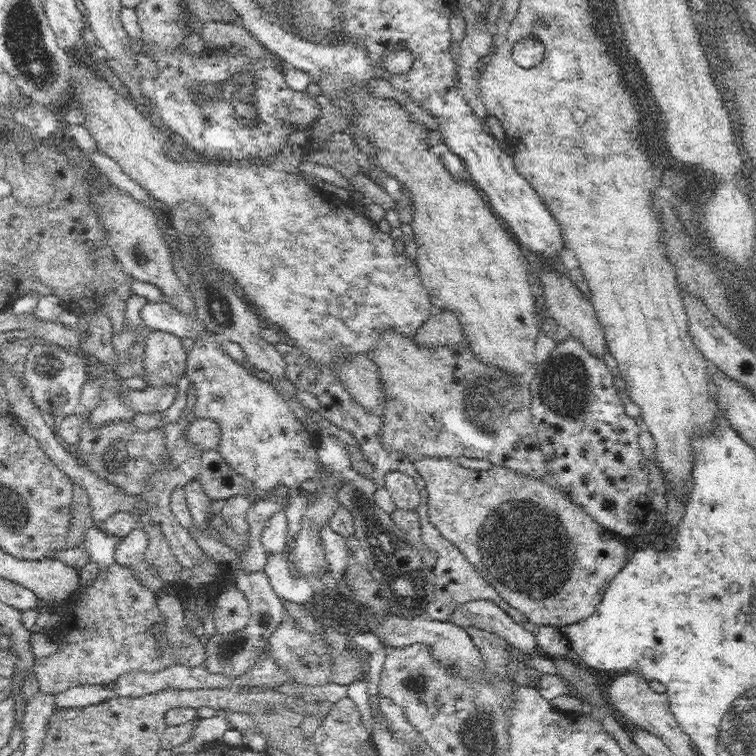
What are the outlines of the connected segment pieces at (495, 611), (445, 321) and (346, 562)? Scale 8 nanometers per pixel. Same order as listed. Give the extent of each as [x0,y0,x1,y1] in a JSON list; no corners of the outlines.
[[447,599,541,657],[414,309,464,345],[318,525,355,575]]

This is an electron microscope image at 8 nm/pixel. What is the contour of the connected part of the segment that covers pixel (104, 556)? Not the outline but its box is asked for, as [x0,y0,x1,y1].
[83,524,122,572]

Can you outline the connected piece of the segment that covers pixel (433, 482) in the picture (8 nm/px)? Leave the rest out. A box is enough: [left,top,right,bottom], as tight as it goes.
[412,458,628,627]

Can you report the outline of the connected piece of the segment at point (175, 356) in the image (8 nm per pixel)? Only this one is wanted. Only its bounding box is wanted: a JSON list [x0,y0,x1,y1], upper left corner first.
[144,330,187,387]

